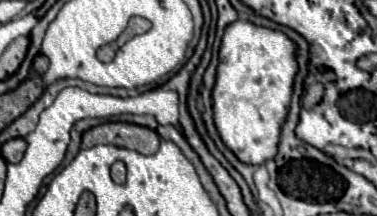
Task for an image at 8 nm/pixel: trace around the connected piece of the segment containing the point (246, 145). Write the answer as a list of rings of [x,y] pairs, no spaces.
[[[234,21],[226,27],[212,91],[214,123],[226,147],[232,149],[242,163],[262,165],[276,157],[282,125],[290,111],[296,75],[296,45],[288,35],[276,29],[258,27],[250,21]]]

